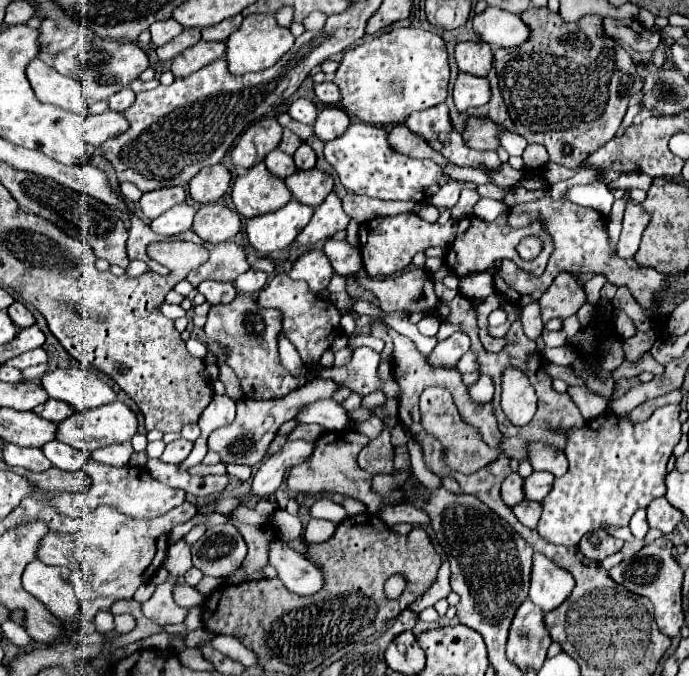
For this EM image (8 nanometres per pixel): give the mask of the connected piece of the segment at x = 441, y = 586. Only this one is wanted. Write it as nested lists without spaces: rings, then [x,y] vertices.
[[[446,560],[441,564],[441,568],[439,568],[439,574],[437,574],[437,580],[433,582],[433,586],[419,598],[419,600],[415,600],[409,608],[411,610],[415,610],[415,612],[421,612],[421,610],[425,610],[425,608],[429,608],[429,606],[433,606],[437,600],[441,600],[441,598],[447,598],[449,594],[451,594],[451,585],[450,585],[450,564]]]

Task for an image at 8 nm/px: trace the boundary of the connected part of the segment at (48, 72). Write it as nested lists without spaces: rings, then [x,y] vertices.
[[[35,58],[27,66],[27,78],[31,82],[35,96],[41,102],[55,104],[63,110],[87,116],[89,108],[87,108],[85,96],[81,92],[81,84],[77,84],[77,80],[57,74],[57,70],[53,66],[45,64],[39,58]]]

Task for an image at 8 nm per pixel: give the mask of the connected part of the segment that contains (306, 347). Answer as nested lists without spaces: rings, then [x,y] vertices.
[[[285,272],[277,274],[261,292],[257,298],[257,304],[261,308],[279,308],[283,312],[283,330],[285,336],[289,336],[289,342],[297,348],[307,368],[315,368],[319,364],[321,354],[333,344],[333,338],[339,334],[339,312],[337,308],[327,300],[315,296],[305,282],[291,280]]]

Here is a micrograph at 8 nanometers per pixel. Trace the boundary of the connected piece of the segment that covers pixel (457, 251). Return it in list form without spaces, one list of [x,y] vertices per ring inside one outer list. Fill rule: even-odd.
[[[467,216],[467,218],[459,220],[459,228],[457,228],[457,236],[455,236],[455,240],[453,240],[453,246],[449,246],[449,250],[447,250],[447,254],[445,254],[445,264],[449,266],[449,270],[451,270],[453,274],[457,274],[457,276],[469,276],[469,274],[475,274],[475,272],[485,272],[485,270],[489,270],[495,260],[509,258],[509,260],[513,260],[521,270],[525,270],[534,276],[540,276],[544,272],[552,252],[552,240],[543,229],[543,224],[541,224],[539,220],[532,222],[529,226],[515,229],[507,224],[507,216],[499,216],[499,218],[493,220],[493,222],[485,222],[485,220],[479,220],[479,218],[475,218],[475,216]],[[461,224],[469,224],[469,228],[467,228],[463,234],[461,234]],[[525,236],[536,236],[543,243],[541,252],[532,261],[525,261],[517,256],[517,244],[519,244]]]

